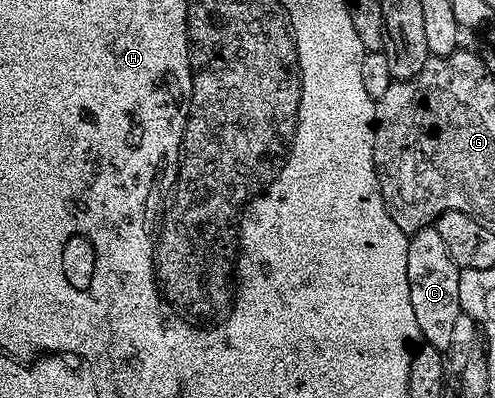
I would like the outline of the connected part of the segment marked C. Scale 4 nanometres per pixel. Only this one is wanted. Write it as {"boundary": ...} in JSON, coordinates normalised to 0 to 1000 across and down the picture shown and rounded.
{"boundary":[[[877,568],[826,590],[824,613],[824,734],[832,744],[832,786],[840,791],[844,837],[859,867],[877,869],[895,884],[913,864],[913,822],[921,794],[935,789],[929,764],[929,671],[905,643],[897,603]]]}

